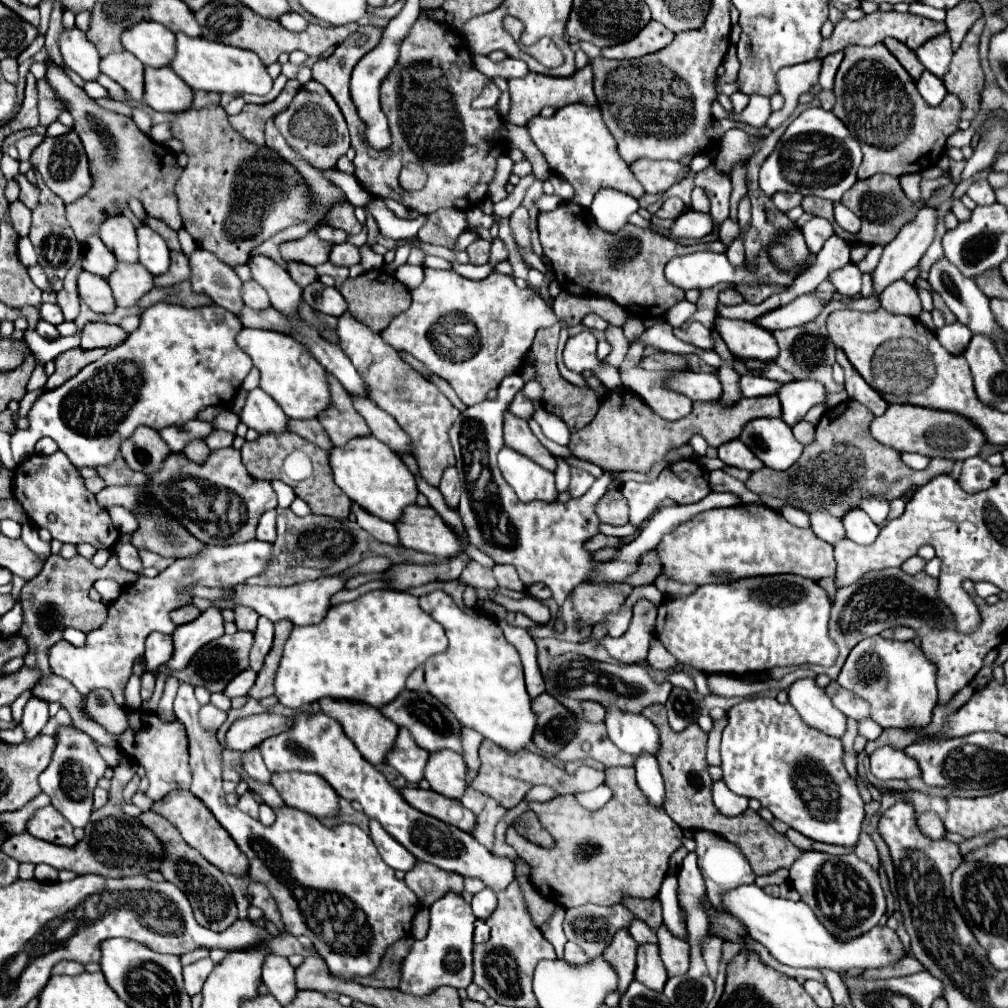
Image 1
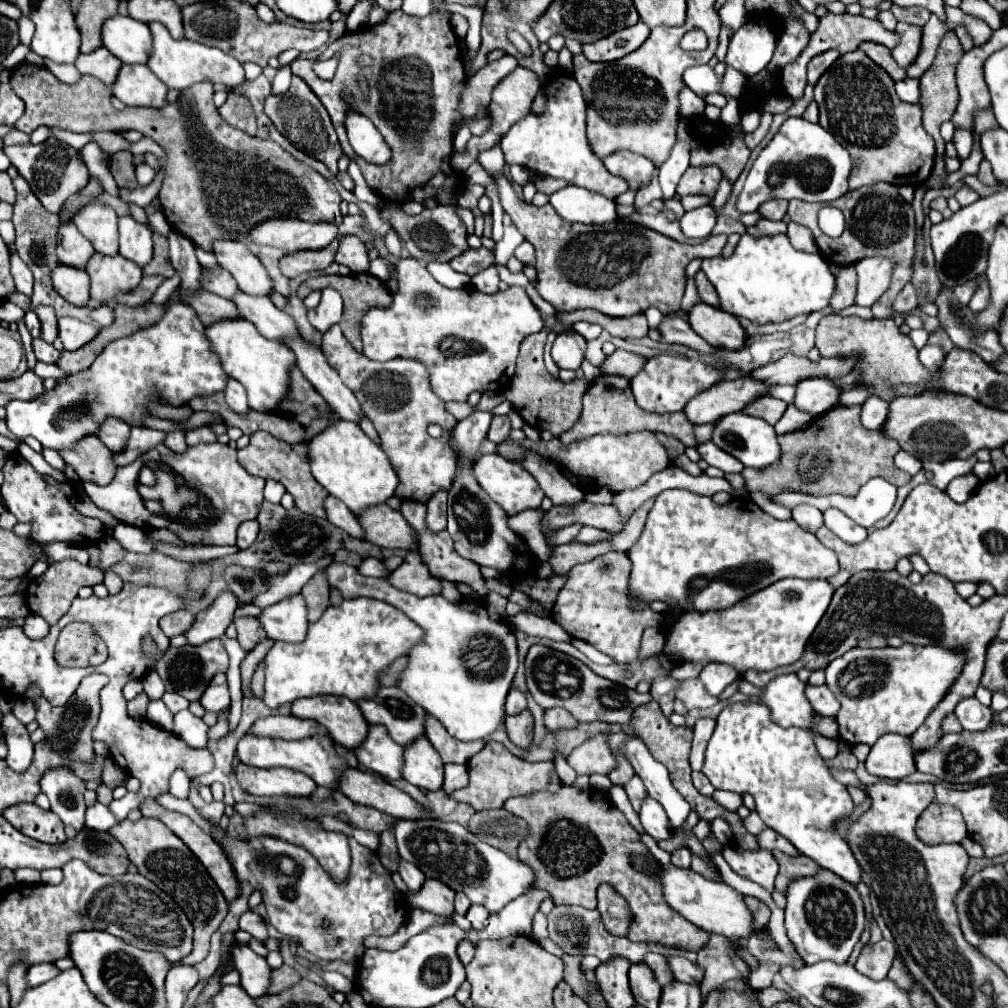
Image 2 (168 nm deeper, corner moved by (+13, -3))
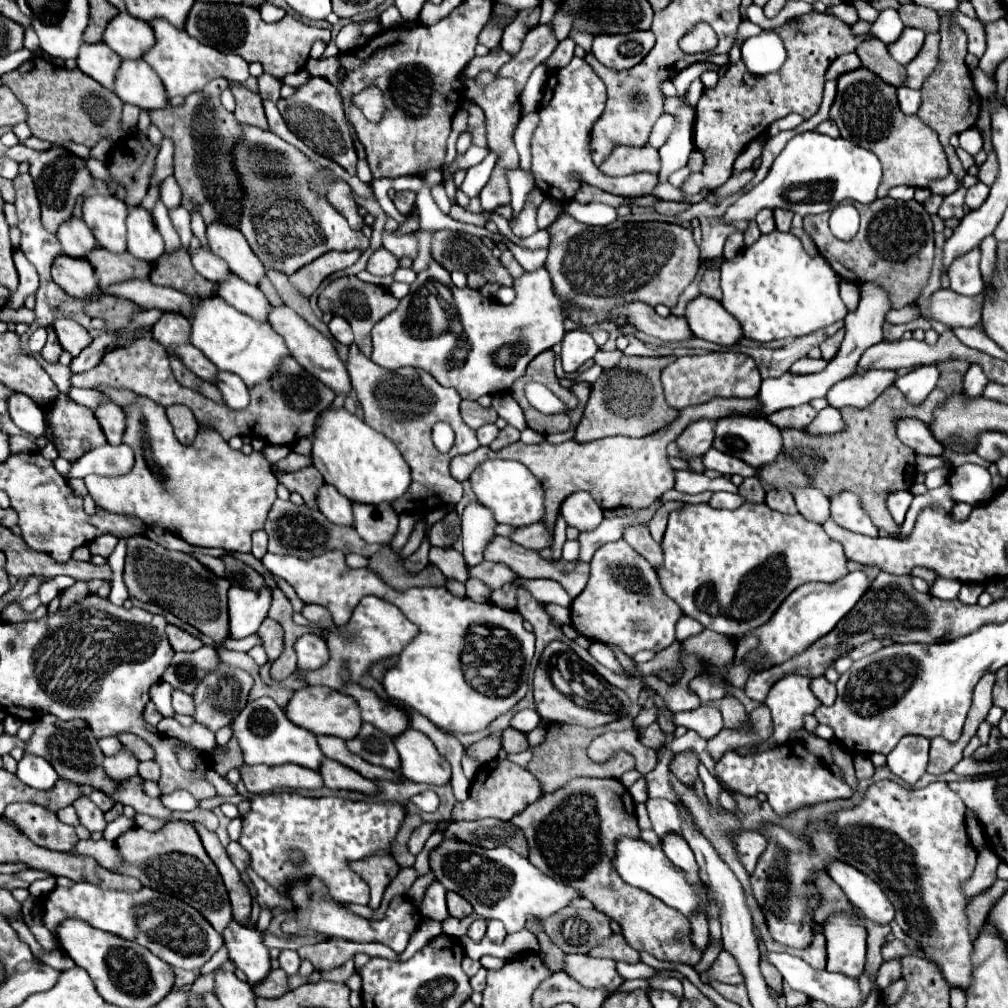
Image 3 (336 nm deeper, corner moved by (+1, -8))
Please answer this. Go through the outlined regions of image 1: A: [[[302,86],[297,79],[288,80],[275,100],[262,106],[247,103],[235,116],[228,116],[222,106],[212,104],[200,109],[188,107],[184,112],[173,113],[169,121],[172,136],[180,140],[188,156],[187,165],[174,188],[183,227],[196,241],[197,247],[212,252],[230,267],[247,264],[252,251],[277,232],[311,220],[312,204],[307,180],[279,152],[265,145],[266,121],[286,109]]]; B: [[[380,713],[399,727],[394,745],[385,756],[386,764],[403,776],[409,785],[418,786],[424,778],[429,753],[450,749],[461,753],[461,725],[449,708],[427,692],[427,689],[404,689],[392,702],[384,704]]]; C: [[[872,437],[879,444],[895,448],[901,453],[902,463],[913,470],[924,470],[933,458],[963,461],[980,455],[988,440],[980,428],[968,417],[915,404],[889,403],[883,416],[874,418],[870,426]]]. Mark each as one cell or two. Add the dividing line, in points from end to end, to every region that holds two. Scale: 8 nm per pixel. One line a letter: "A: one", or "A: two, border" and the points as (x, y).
A: two, border (229, 116), (229, 123), (240, 134), (256, 144), (264, 145)
B: two, border (399, 727), (403, 726), (415, 743), (429, 752)
C: two, border (901, 453), (904, 451), (917, 452), (931, 458)

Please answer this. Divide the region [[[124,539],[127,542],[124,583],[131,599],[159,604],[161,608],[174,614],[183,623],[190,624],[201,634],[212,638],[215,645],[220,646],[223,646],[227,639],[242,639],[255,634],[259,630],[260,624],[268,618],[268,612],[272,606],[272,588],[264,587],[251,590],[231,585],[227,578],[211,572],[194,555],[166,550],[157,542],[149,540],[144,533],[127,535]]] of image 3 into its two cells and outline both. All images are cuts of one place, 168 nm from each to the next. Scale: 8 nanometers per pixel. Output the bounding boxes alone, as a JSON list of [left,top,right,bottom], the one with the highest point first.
[[124,534,232,646],[228,585,272,639]]

